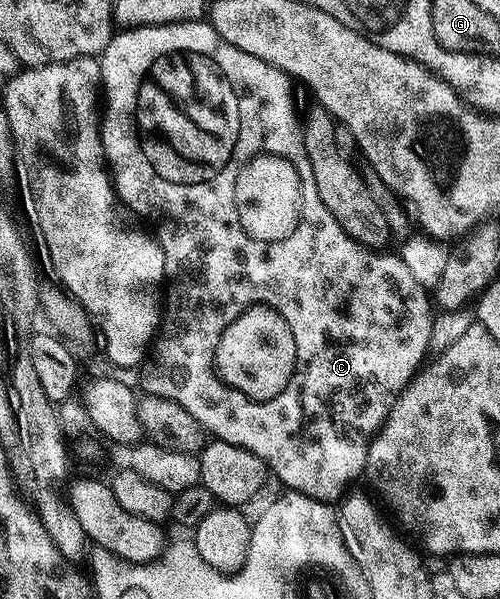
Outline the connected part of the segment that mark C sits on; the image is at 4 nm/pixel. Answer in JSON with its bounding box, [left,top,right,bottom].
[98,20,435,503]

